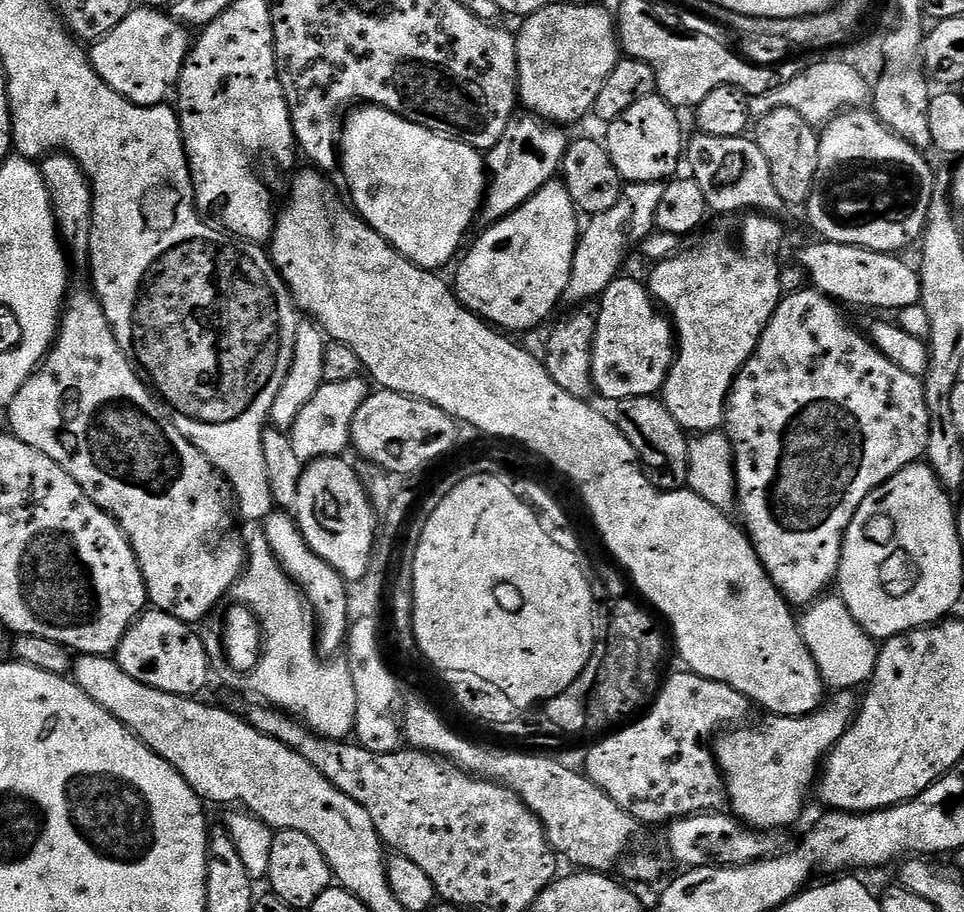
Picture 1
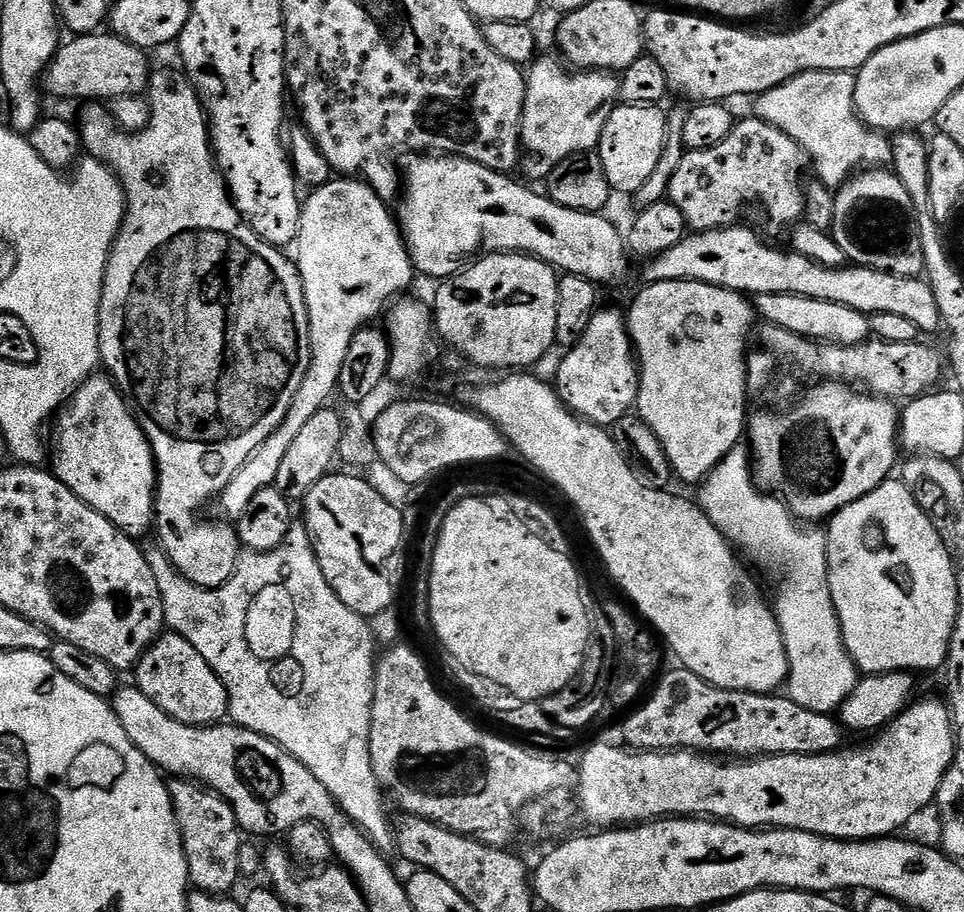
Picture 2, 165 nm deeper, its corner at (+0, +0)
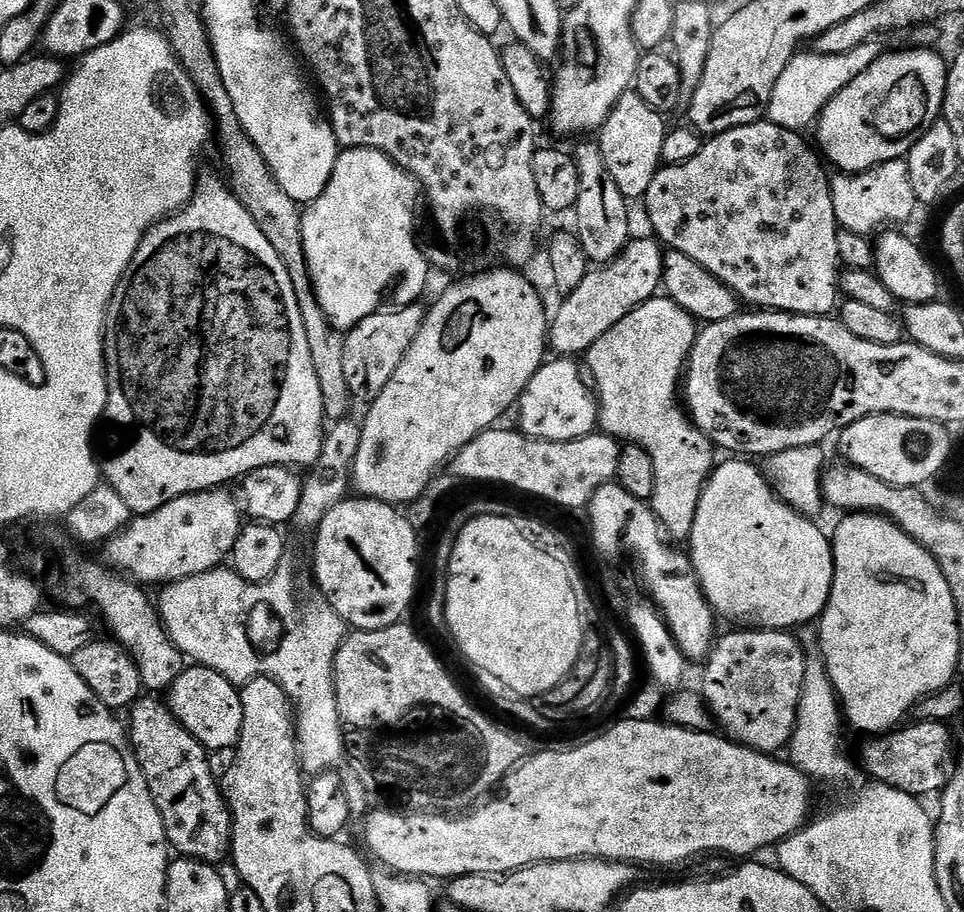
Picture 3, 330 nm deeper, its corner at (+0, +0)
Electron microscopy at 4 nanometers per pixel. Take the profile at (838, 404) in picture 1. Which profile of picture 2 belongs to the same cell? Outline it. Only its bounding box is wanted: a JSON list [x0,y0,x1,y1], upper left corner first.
[746,382,902,522]

